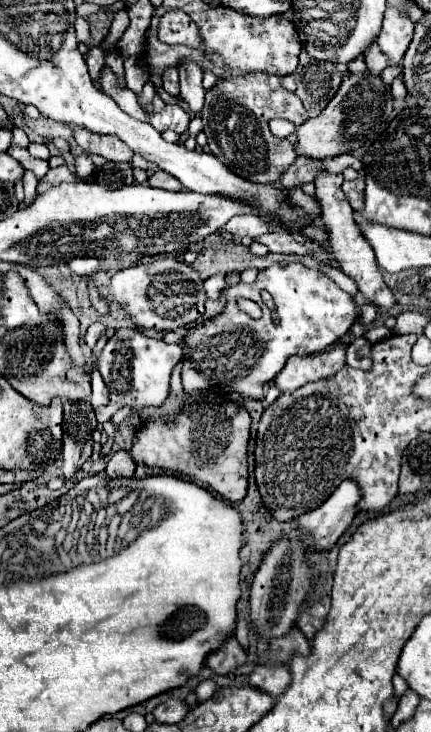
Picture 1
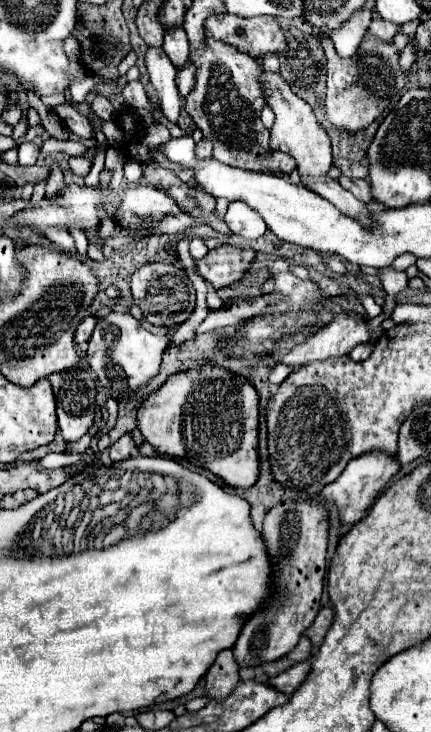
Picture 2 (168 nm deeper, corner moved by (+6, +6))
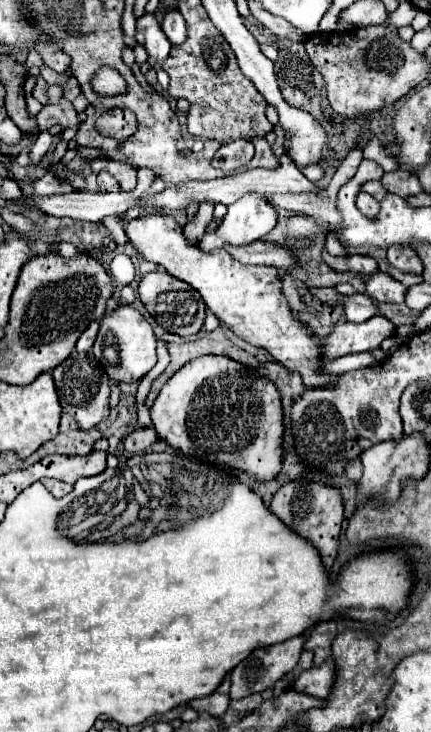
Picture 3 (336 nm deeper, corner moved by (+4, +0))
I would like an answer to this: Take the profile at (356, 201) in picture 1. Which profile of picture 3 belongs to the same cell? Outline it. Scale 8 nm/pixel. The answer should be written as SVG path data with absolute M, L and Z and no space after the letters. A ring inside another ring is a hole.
M360 192L360 194L358 194L358 200L356 200L356 206L358 206L360 212L366 214L366 218L374 218L374 214L378 214L378 206L380 206L380 204L378 204L370 194Z

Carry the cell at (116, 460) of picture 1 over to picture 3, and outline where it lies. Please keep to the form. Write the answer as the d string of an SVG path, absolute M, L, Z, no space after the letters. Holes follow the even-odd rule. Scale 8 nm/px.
M146 426L146 428L136 428L132 434L128 434L128 438L124 438L122 446L130 454L144 454L144 450L148 446L152 446L156 440L158 440L156 430L152 426Z

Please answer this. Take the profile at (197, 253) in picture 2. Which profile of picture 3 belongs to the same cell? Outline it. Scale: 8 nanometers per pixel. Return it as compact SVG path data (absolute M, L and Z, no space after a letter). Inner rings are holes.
M246 194L246 196L242 196L240 200L236 200L234 204L228 206L228 212L222 218L222 222L212 232L206 232L198 246L205 252L209 252L214 248L222 248L226 244L230 244L230 246L252 244L256 240L262 240L276 226L276 220L278 220L278 210L268 202L266 196L262 196L262 194Z

